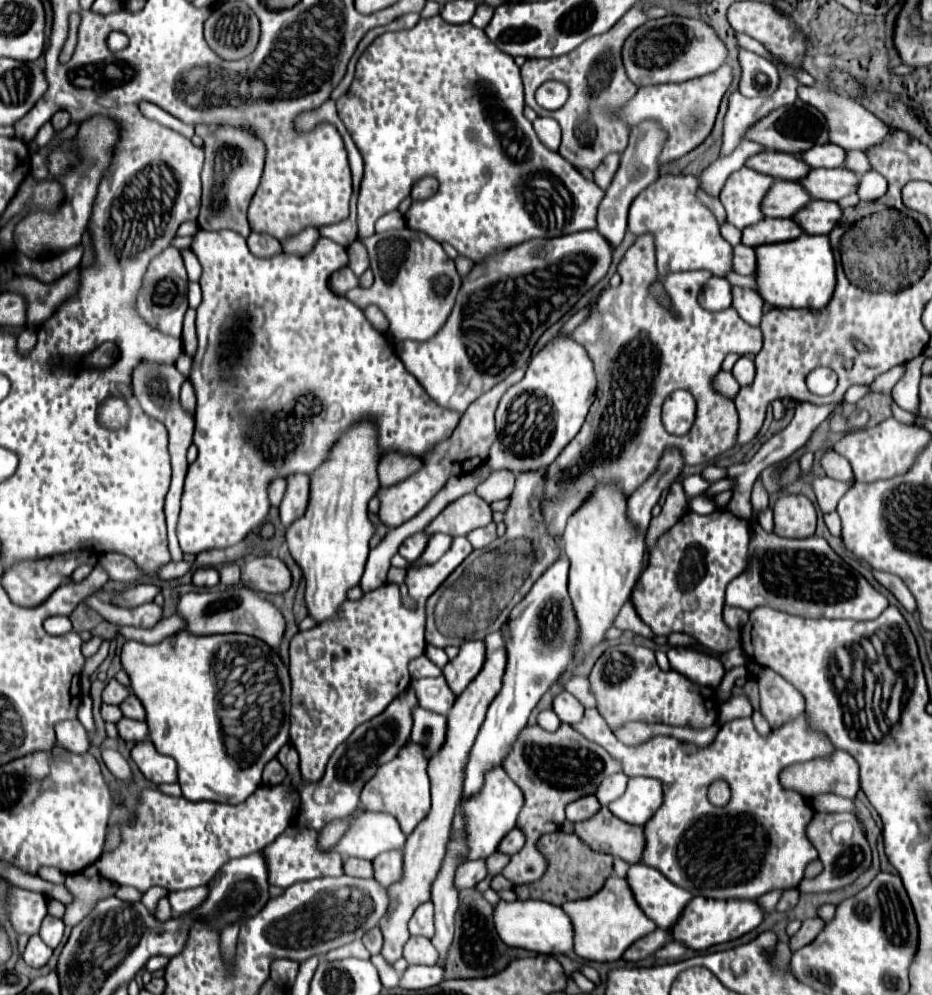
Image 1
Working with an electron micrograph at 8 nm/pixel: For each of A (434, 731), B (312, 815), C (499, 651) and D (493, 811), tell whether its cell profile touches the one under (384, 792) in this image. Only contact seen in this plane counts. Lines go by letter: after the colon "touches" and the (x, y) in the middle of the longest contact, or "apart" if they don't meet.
A: touches (422, 749)
B: touches (378, 769)
C: touches (430, 799)
D: apart

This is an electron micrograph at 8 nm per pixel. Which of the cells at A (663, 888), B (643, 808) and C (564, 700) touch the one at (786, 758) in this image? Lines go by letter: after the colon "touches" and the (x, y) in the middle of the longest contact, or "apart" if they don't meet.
A: touches (668, 878)
B: touches (662, 792)
C: touches (581, 718)

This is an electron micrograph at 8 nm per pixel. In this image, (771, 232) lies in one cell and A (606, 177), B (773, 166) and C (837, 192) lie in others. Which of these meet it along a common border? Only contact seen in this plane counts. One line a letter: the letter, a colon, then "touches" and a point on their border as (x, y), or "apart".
A: apart
B: apart
C: apart

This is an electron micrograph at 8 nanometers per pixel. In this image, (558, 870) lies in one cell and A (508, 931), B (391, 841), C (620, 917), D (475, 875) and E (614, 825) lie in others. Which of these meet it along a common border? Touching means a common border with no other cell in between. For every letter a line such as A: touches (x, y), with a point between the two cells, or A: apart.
A: touches (539, 899)
B: apart
C: touches (589, 896)
D: apart
E: touches (591, 848)

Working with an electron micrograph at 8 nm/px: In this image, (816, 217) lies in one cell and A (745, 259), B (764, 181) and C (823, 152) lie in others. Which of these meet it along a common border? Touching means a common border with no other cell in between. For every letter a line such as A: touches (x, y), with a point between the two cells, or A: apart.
A: apart
B: apart
C: apart

